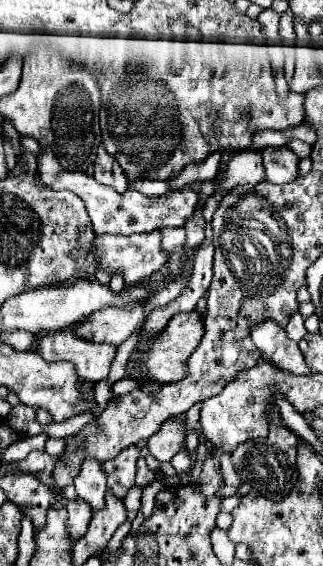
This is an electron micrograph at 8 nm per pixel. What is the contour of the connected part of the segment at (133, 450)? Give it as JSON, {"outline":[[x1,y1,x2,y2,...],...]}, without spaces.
{"outline":[[129,446,121,450,121,454,117,454,113,460,103,464,103,472,107,474,107,484,113,492,117,492,117,496,125,496,127,490,133,486,137,472,135,466,137,458,139,458,139,448]]}

